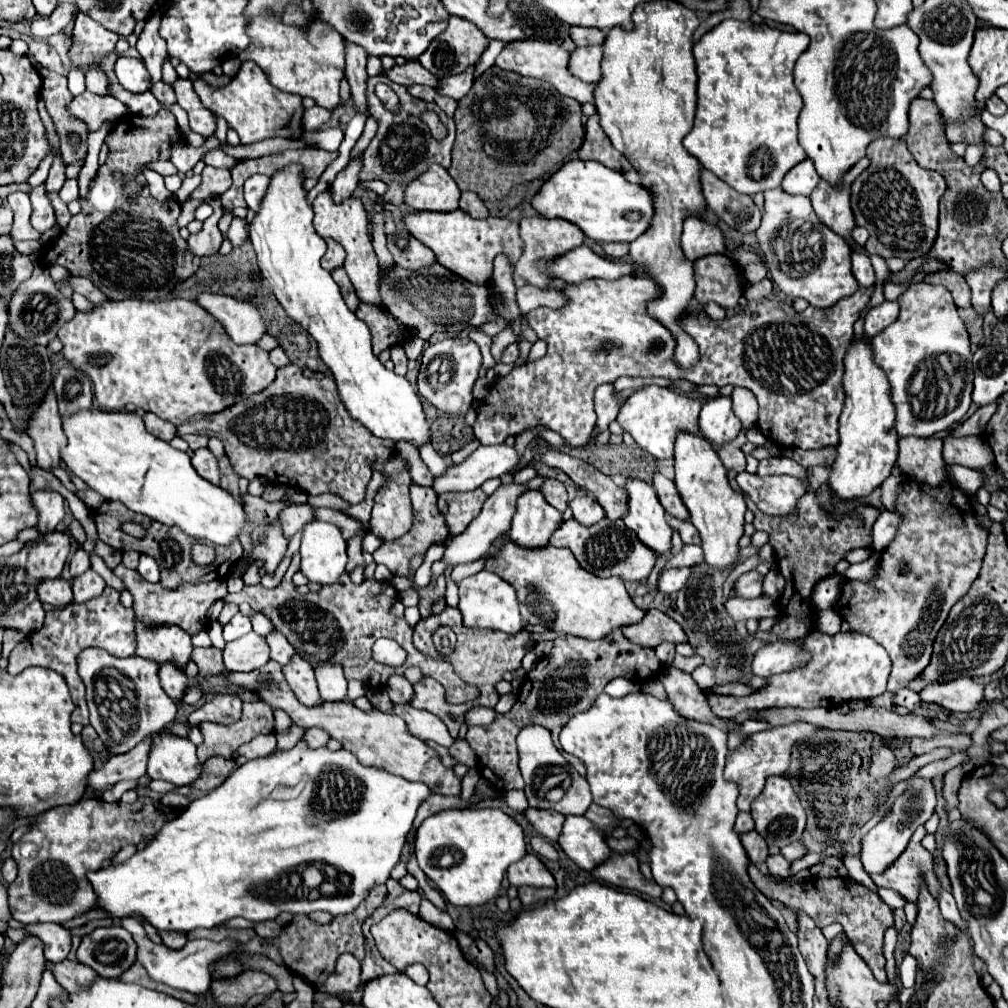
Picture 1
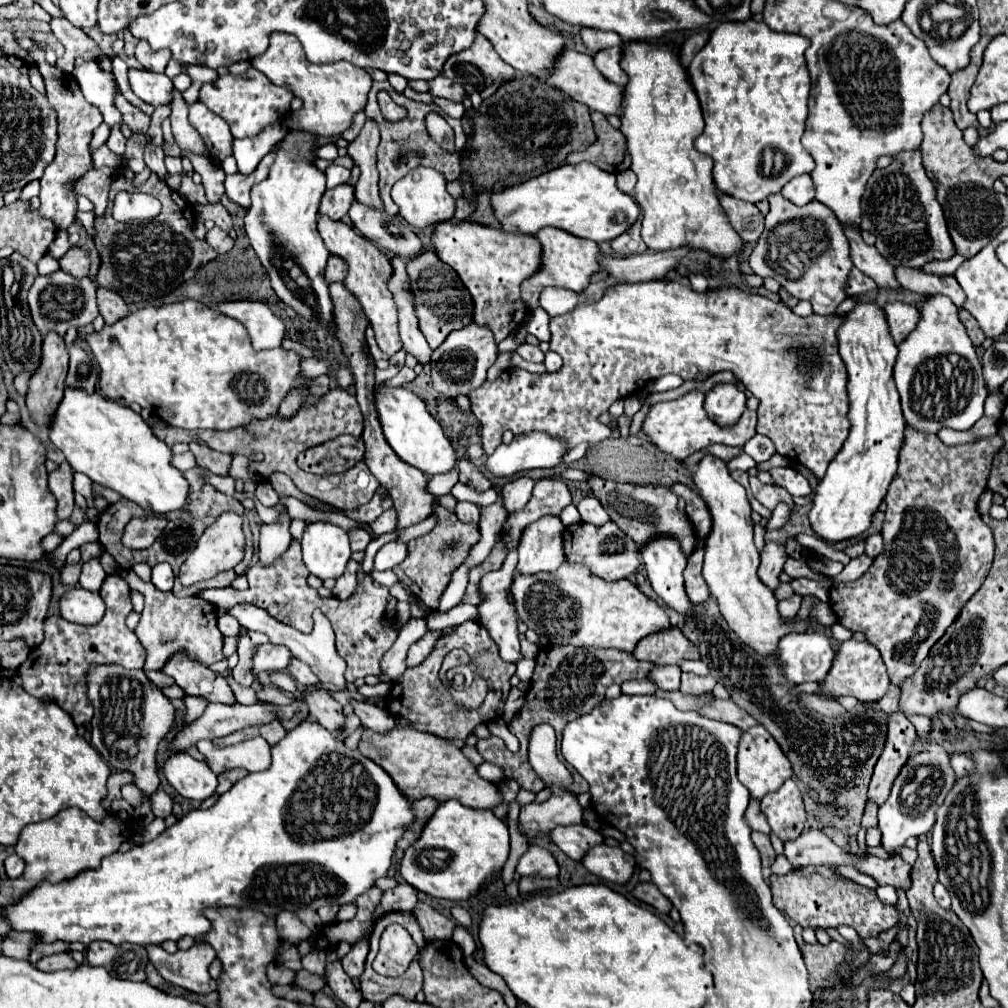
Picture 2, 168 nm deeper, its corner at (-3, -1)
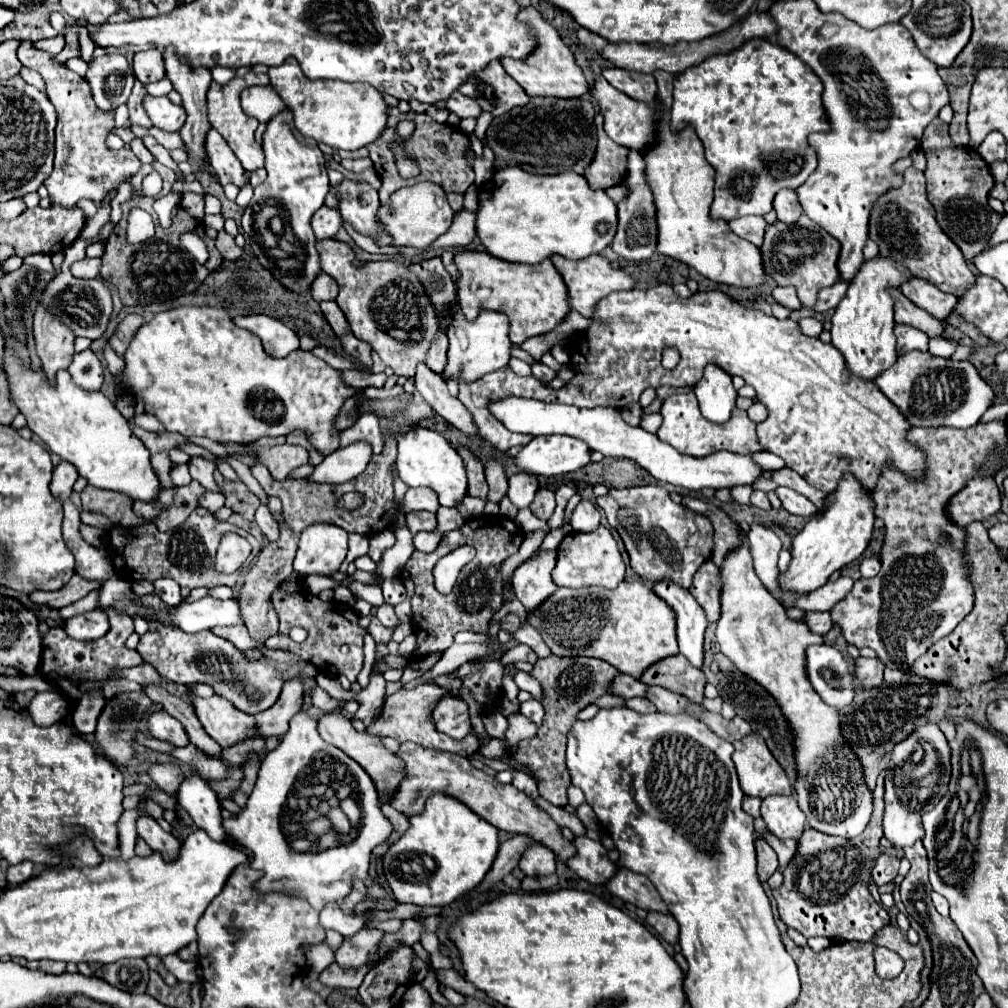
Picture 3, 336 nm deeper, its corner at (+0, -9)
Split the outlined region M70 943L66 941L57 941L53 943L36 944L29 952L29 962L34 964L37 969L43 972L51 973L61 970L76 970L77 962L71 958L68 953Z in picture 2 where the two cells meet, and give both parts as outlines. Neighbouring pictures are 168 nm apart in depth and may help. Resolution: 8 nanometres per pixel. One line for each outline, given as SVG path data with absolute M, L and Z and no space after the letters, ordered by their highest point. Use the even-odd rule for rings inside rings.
M57 941L53 943L41 943L36 944L34 948L31 949L31 952L29 952L29 962L31 964L36 964L41 960L41 958L44 958L45 956L50 956L53 954L58 954L60 952L68 952L70 943L67 943L66 941Z
M66 951L45 956L44 958L41 958L41 960L39 960L35 966L37 969L42 970L43 972L51 973L61 970L73 971L77 969L78 964L75 962L75 960L73 960L73 958L71 958L70 953Z

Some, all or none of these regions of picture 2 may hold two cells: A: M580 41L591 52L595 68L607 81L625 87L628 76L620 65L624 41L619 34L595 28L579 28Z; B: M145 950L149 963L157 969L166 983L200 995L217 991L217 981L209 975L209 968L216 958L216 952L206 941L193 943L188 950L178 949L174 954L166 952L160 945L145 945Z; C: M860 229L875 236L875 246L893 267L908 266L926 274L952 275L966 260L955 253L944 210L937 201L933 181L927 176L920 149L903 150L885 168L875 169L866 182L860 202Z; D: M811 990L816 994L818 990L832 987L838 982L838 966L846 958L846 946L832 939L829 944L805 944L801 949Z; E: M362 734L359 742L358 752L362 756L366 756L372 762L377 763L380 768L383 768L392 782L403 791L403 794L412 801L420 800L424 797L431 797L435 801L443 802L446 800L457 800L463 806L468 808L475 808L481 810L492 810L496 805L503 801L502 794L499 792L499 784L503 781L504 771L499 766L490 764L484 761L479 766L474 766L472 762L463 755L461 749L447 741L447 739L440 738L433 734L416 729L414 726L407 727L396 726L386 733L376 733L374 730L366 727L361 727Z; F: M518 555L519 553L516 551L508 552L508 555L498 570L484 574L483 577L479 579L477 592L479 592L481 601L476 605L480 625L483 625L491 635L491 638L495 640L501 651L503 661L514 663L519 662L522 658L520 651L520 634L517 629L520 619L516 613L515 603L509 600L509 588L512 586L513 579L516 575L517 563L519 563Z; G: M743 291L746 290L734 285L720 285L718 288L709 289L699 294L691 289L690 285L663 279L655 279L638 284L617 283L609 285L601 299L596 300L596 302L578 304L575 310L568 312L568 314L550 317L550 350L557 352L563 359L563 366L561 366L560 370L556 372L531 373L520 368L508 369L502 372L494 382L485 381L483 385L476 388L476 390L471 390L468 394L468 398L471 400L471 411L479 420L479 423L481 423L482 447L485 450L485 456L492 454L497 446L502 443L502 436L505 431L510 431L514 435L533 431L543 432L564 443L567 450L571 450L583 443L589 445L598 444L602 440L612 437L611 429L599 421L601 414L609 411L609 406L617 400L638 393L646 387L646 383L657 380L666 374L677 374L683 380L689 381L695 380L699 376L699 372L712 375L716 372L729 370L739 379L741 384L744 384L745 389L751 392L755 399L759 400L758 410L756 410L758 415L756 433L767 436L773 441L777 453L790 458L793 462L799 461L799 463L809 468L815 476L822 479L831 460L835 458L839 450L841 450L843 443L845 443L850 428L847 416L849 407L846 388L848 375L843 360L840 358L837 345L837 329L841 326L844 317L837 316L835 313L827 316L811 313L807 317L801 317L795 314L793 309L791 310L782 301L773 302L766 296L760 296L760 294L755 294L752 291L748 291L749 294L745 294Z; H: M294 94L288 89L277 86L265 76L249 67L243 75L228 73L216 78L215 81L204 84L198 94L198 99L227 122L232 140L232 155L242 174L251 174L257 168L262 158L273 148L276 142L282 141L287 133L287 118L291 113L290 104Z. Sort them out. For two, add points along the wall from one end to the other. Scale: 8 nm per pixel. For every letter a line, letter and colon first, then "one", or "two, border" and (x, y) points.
A: two, border (622, 46), (604, 47), (593, 53)
B: one
C: two, border (955, 254), (946, 259), (931, 259), (918, 268)
D: one
E: two, border (476, 766), (475, 770), (482, 777), (498, 784)
F: one
G: one
H: two, border (286, 120), (282, 119), (272, 123), (253, 137), (234, 139)

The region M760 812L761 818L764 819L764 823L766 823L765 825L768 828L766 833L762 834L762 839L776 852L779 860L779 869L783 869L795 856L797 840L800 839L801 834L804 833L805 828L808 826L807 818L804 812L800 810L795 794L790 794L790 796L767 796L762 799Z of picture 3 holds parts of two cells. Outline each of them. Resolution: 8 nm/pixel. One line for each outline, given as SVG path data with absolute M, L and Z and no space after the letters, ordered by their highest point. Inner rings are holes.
M795 794L767 796L762 799L760 812L767 830L781 840L800 839L808 826L807 818L800 810Z
M766 830L765 834L762 834L762 839L764 839L774 852L779 860L779 869L785 868L789 864L790 860L795 856L797 850L797 840L787 839L781 840L776 835L770 833L770 830Z

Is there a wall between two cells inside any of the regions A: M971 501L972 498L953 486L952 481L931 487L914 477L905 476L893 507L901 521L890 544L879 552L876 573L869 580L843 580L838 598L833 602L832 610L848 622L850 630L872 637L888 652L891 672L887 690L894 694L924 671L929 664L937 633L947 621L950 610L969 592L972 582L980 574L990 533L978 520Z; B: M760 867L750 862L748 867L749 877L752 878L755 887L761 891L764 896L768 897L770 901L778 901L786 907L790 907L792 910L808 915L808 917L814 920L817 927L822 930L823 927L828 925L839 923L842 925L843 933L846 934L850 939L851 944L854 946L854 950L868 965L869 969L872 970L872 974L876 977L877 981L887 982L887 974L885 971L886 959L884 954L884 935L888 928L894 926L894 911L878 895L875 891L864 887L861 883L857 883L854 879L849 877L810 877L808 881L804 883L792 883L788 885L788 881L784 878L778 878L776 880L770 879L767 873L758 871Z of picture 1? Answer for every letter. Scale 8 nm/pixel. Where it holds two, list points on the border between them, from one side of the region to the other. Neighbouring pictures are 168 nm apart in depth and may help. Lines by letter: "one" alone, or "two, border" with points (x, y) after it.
A: one
B: one

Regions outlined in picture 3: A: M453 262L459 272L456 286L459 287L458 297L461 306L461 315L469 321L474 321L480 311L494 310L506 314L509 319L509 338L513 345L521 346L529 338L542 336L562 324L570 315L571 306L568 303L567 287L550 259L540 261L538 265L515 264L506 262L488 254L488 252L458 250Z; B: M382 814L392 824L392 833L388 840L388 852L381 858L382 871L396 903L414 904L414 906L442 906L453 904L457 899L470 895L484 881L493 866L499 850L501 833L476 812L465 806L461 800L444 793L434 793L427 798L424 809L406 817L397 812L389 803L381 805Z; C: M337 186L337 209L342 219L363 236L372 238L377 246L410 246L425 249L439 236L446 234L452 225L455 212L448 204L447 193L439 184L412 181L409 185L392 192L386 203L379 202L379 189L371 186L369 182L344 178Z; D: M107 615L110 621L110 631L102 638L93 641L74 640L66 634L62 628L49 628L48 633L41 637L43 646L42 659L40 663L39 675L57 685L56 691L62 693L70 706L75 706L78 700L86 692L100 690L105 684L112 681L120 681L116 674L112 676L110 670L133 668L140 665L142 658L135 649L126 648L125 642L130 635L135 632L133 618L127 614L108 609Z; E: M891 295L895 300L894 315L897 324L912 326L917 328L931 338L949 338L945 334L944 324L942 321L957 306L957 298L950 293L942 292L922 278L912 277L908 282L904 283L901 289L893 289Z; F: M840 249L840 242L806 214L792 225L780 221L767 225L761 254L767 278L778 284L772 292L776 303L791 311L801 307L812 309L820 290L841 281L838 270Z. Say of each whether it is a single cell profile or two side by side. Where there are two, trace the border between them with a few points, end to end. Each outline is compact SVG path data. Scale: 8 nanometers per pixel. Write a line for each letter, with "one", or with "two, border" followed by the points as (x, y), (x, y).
A: one
B: two, border (408, 817), (407, 828), (389, 845)
C: two, border (381, 203), (375, 213), (375, 219), (378, 226), (389, 238), (389, 244)
D: one
E: two, border (901, 289), (915, 305), (941, 321)
F: two, border (778, 286), (792, 285), (796, 290), (801, 306)

